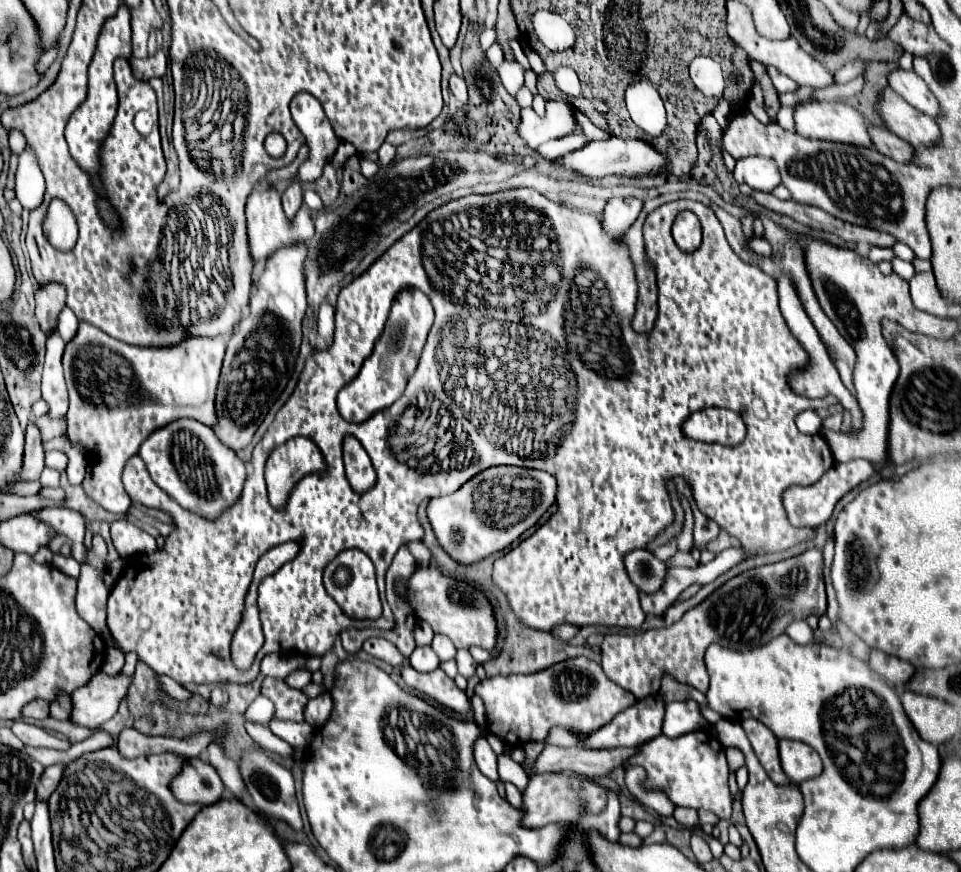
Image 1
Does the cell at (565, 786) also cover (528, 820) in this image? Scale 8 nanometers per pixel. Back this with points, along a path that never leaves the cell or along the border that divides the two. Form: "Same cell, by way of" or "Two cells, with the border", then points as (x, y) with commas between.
Same cell, by way of (546, 802)

